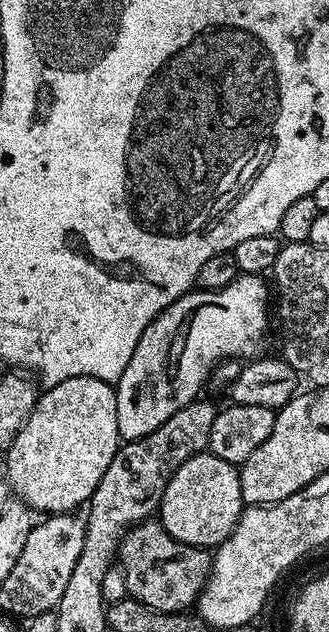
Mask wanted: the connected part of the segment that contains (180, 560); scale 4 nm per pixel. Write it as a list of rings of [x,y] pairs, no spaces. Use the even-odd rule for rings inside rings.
[[[150,518],[129,529],[121,539],[119,567],[132,599],[159,612],[184,613],[196,605],[213,570],[212,555],[204,548],[179,542],[167,534],[160,519]]]

